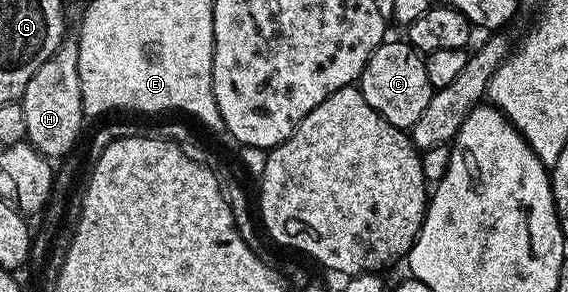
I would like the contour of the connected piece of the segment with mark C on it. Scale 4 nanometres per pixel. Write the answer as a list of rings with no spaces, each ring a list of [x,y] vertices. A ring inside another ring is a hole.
[[[386,41],[378,45],[363,69],[359,86],[363,97],[367,97],[367,105],[371,105],[375,113],[391,121],[391,125],[402,129],[413,128],[435,92],[431,81],[427,81],[427,69],[422,52],[409,46],[405,41]]]

